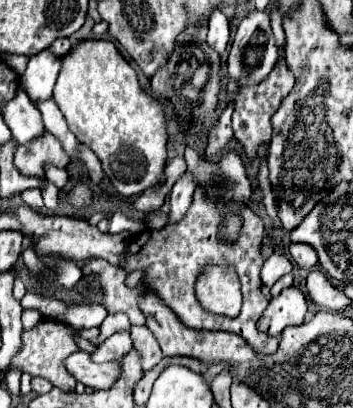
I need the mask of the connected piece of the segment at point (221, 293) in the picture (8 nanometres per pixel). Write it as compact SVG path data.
M208 267L198 279L196 295L200 297L202 307L212 313L228 317L240 313L242 293L238 275L232 267Z

